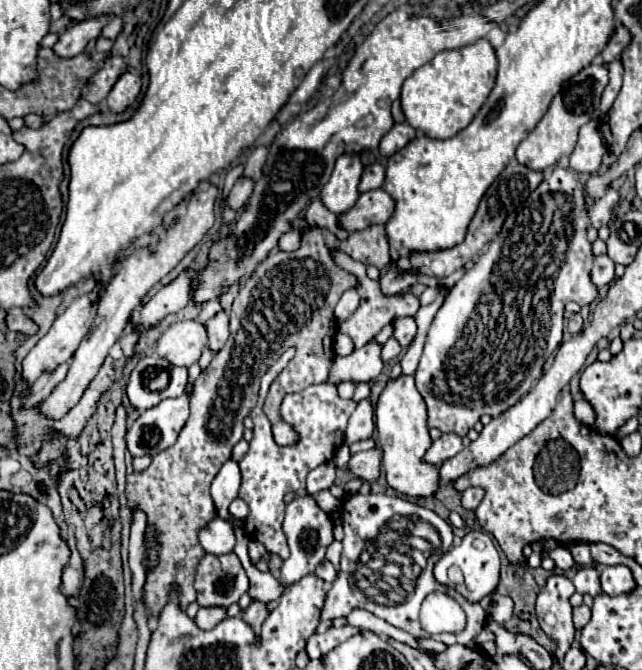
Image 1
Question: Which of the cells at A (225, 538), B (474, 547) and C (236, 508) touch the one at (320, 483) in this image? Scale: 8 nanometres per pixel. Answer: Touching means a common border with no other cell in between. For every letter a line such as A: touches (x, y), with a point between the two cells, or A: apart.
A: apart
B: apart
C: apart

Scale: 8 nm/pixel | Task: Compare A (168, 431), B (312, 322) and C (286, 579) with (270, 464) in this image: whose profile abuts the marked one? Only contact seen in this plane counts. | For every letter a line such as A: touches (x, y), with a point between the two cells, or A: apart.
A: apart
B: touches (282, 419)
C: touches (284, 535)

